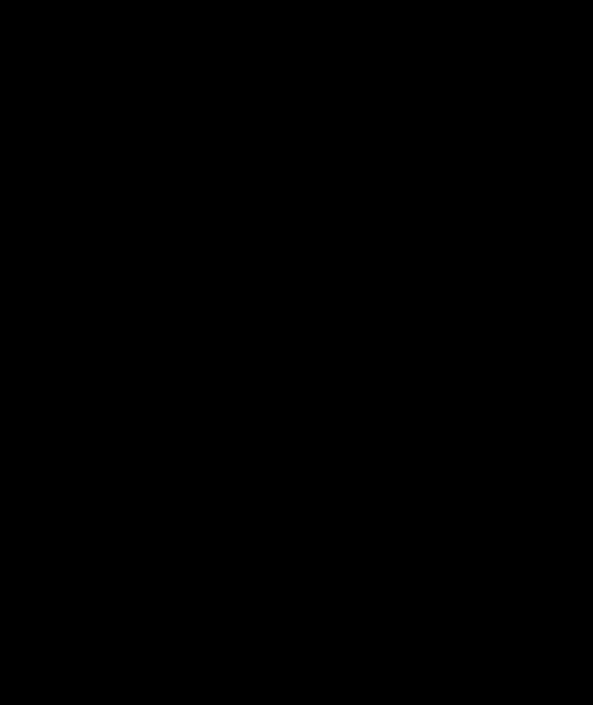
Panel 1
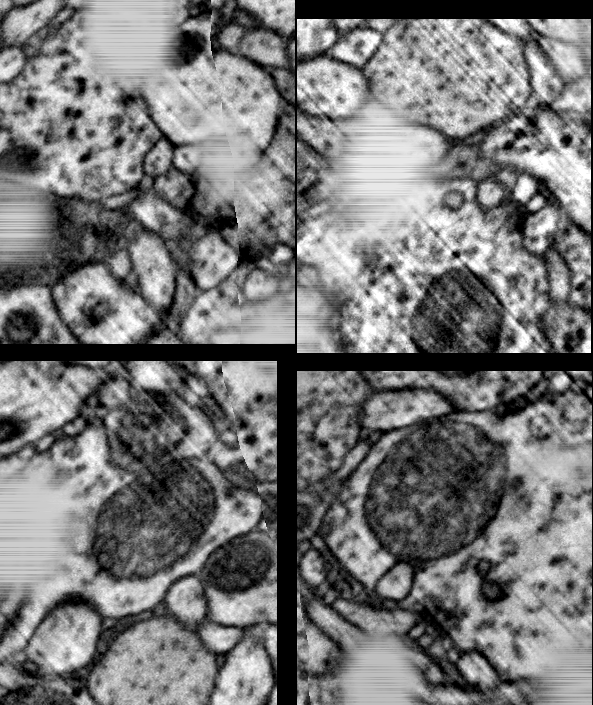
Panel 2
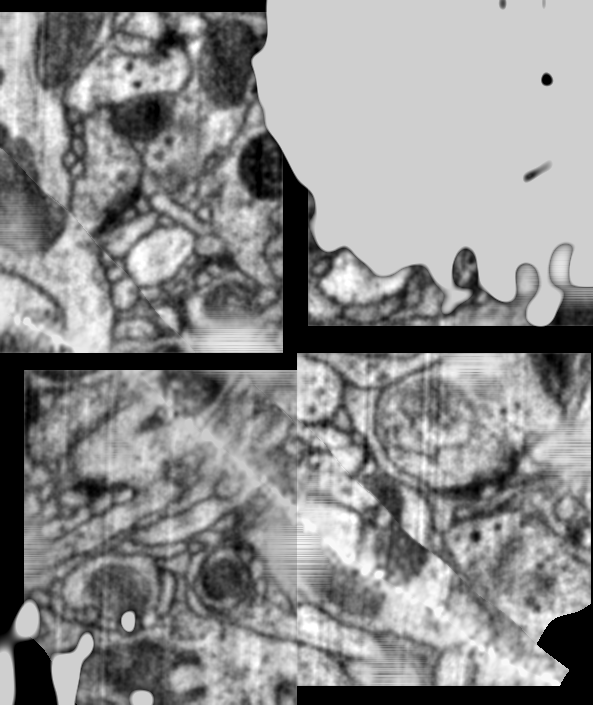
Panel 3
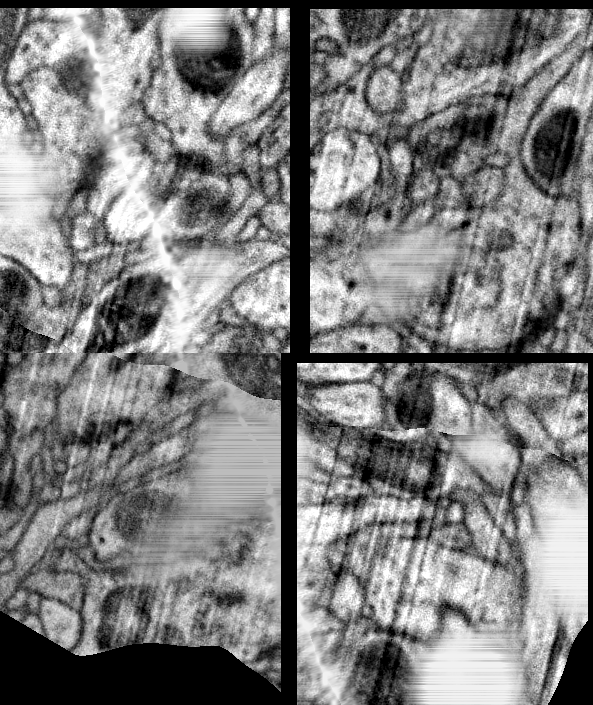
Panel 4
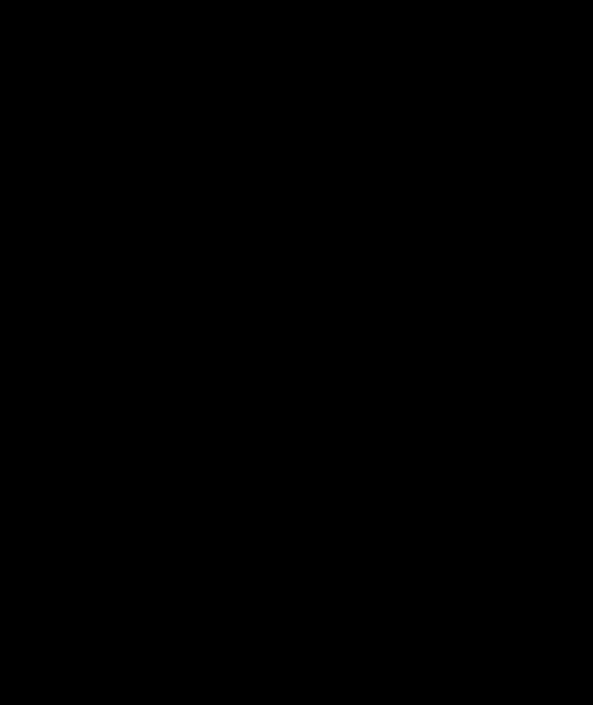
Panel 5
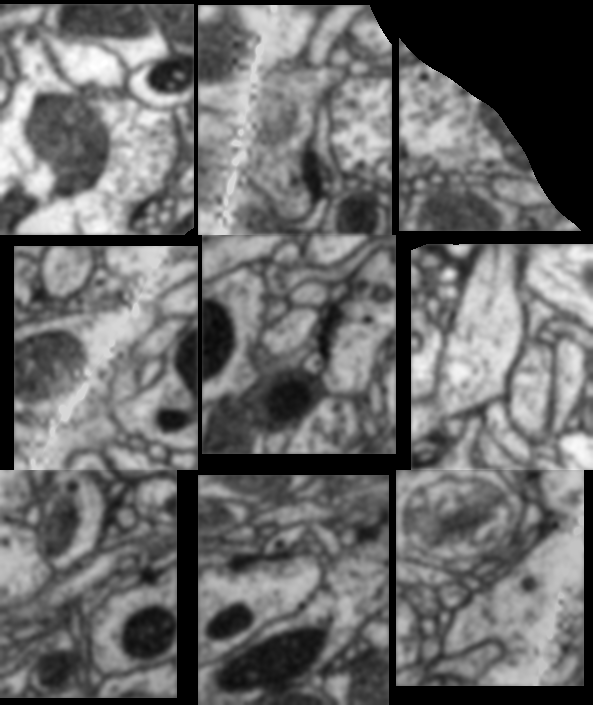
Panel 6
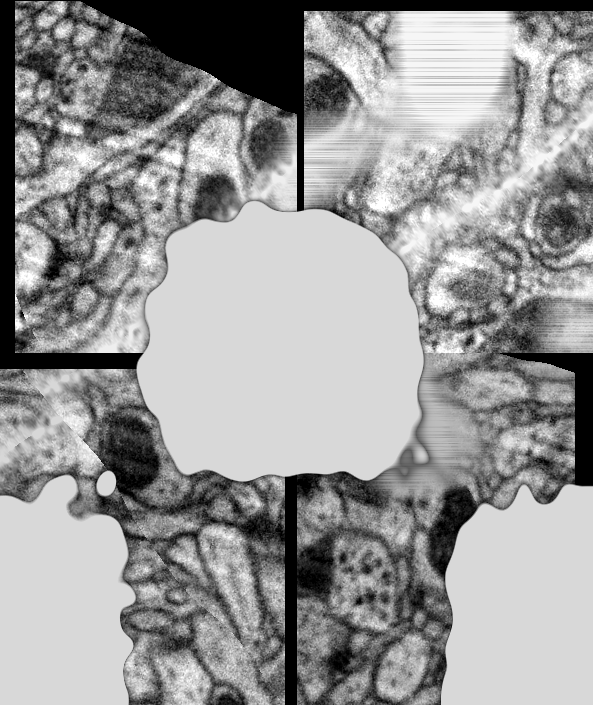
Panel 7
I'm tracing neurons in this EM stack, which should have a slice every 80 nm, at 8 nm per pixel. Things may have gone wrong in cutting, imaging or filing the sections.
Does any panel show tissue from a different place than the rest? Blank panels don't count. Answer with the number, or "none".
2

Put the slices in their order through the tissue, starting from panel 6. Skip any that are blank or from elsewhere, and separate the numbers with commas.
6, 4, 3, 7

